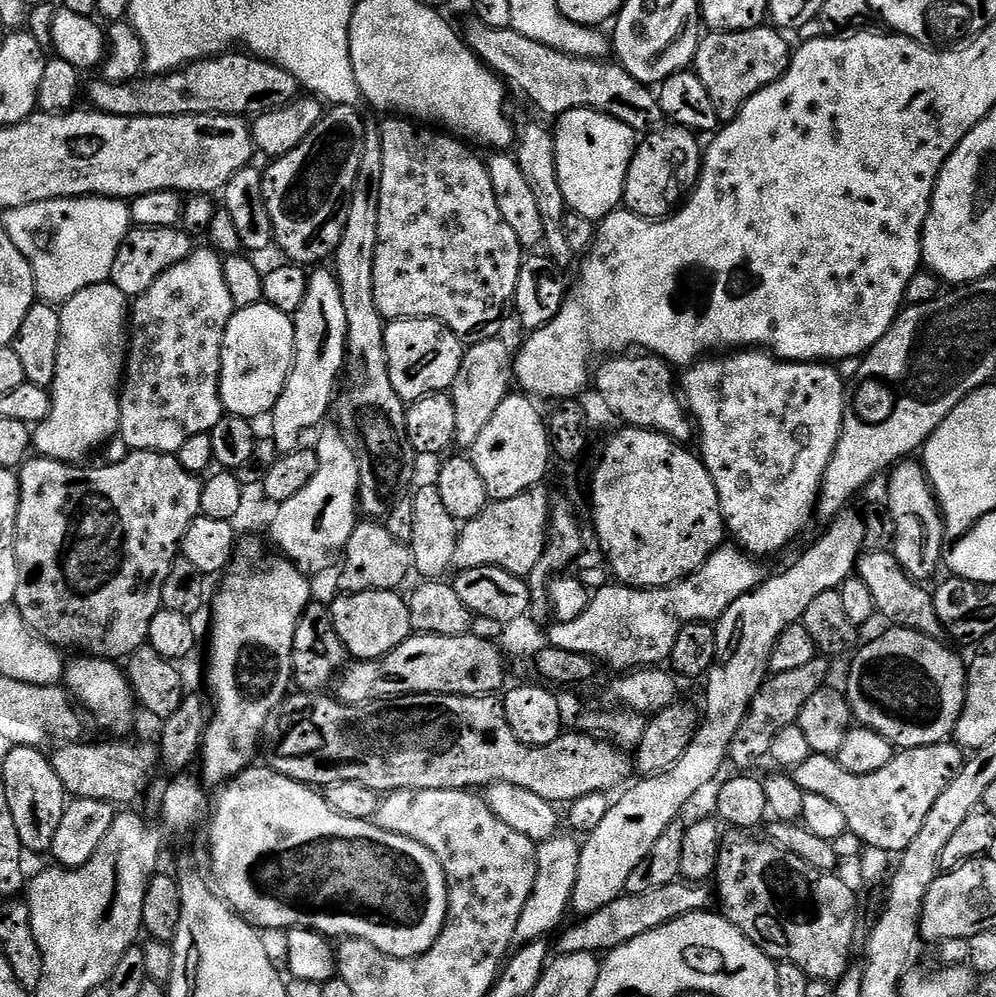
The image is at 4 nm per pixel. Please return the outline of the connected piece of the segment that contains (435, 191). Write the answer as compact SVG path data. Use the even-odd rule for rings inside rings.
M388 118L385 120L388 121L383 121L383 123L380 124L380 137L382 138L382 190L378 198L378 250L374 254L374 302L378 302L378 310L384 315L385 321L437 320L438 322L442 322L458 339L464 341L465 345L477 344L483 340L497 339L497 337L501 335L500 331L504 328L504 319L510 316L510 305L513 303L516 295L518 274L520 273L520 265L522 263L522 249L518 242L518 234L514 234L514 230L510 230L510 226L506 226L506 222L502 218L502 210L498 210L498 198L494 194L494 186L490 182L487 163L485 163L483 159L480 161L479 158L468 149L471 147L469 147L465 141L443 130L437 130L432 126L421 126L419 123L413 122L407 118Z

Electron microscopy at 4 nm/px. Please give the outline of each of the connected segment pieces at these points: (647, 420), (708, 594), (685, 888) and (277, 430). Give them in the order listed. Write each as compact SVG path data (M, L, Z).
M616 354L605 359L601 364L604 365L600 369L597 367L594 372L594 388L596 384L596 392L600 395L601 402L621 420L619 422L621 425L660 432L664 436L669 436L677 444L682 445L687 445L691 436L693 439L694 421L682 399L681 393L674 387L674 376L672 380L673 369L668 361L661 360L660 357L651 354Z
M721 546L693 576L680 580L669 588L630 588L611 582L612 584L606 585L605 588L600 588L597 592L595 589L591 593L586 610L579 618L574 618L574 622L553 623L553 628L549 627L546 632L547 643L558 650L570 650L570 654L589 656L601 665L609 664L610 667L617 668L617 673L620 674L663 665L671 657L674 642L683 628L701 622L719 621L720 616L726 614L726 610L734 606L734 602L738 602L738 598L764 583L766 572L756 564L759 563L739 548Z
M681 879L672 884L658 886L650 894L638 894L637 896L623 895L610 906L604 906L602 910L591 912L579 919L560 938L559 951L563 955L582 954L607 954L614 951L618 946L646 934L650 930L658 930L658 926L666 926L678 918L682 918L691 912L703 912L713 903L714 896L711 891L707 892L704 884L689 884Z
M320 266L309 275L306 298L294 314L294 362L286 386L270 413L270 439L276 443L279 452L297 451L302 444L300 435L311 428L319 429L325 423L324 415L327 412L329 415L333 407L347 355L348 331L342 290L338 290L335 271Z

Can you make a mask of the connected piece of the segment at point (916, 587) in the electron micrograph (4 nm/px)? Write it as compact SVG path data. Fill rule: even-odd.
M891 551L864 552L855 569L855 575L866 584L870 595L874 598L877 613L885 616L889 625L897 628L909 628L912 632L920 632L923 636L936 638L941 635L942 629L938 622L938 614L934 614L932 592L927 587L913 582L901 572L896 557Z

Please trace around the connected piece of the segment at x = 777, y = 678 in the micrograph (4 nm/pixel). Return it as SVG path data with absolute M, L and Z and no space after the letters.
M817 658L810 662L810 666L802 666L799 670L777 672L771 678L764 681L758 690L754 702L750 702L750 710L746 710L746 718L742 718L742 726L738 726L738 734L734 734L734 742L728 751L728 760L736 767L740 774L748 774L759 766L763 760L771 757L774 738L782 734L790 725L800 719L802 706L810 697L825 687L824 679L828 676L829 661Z

